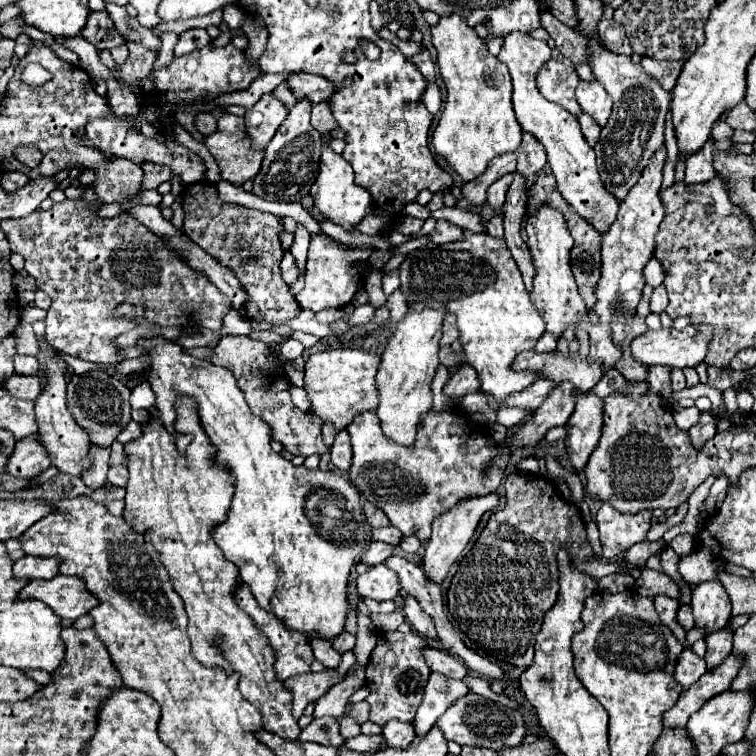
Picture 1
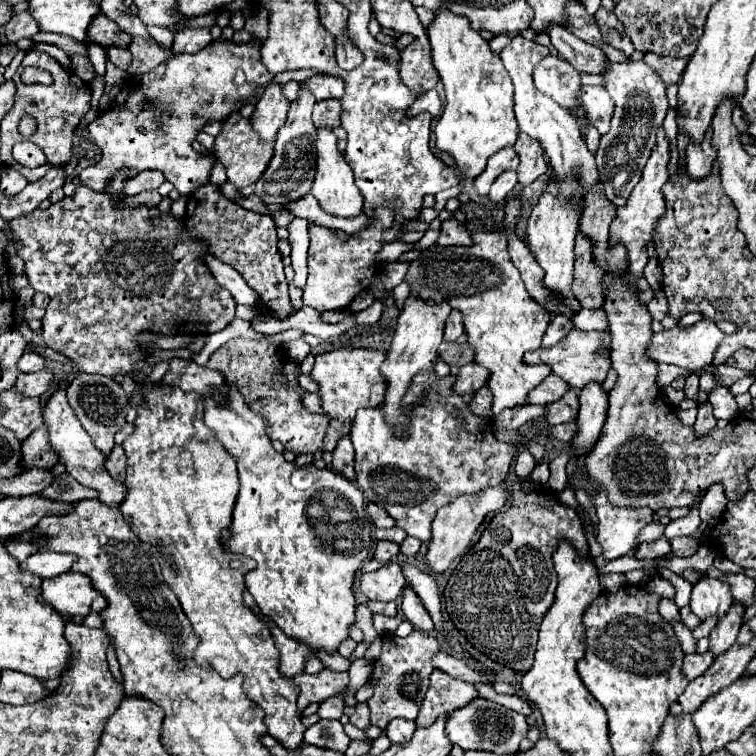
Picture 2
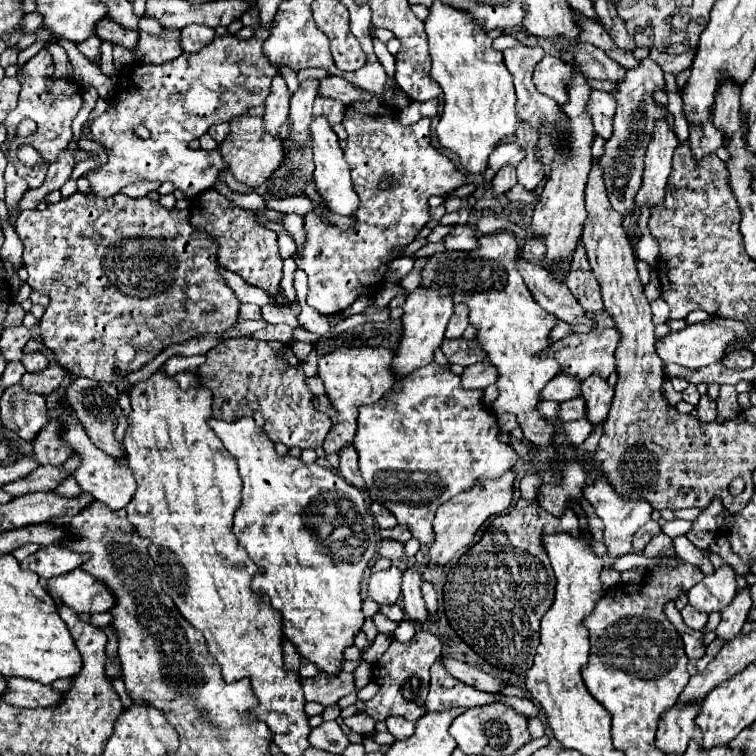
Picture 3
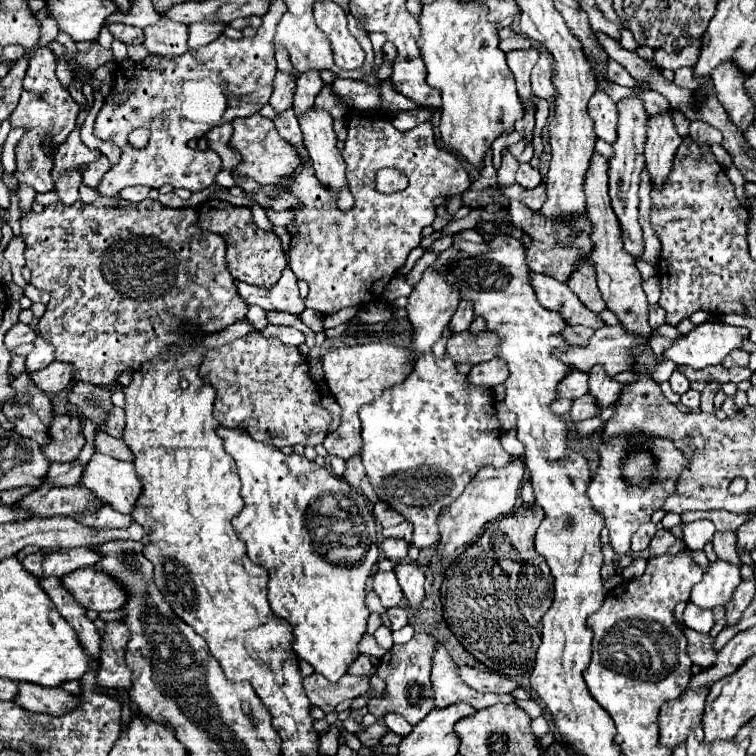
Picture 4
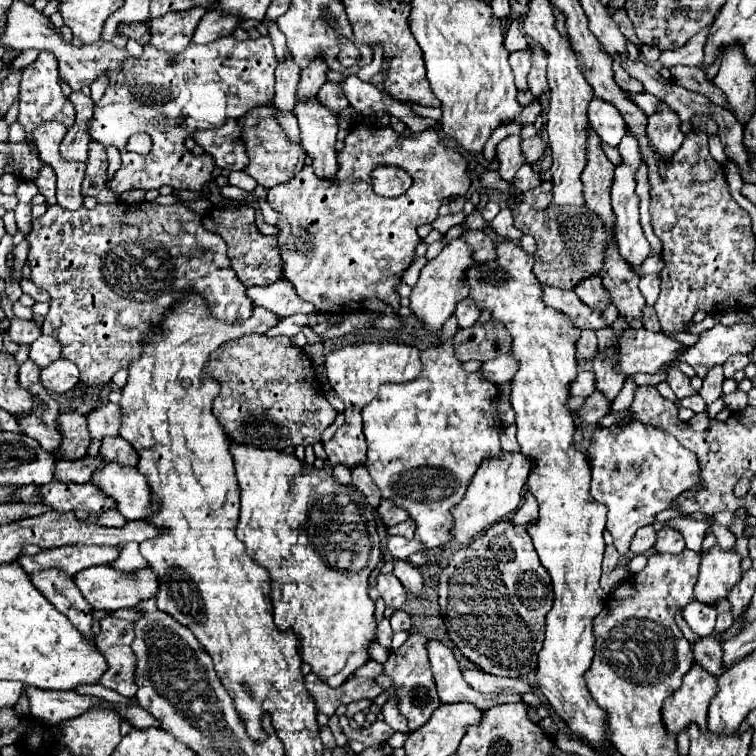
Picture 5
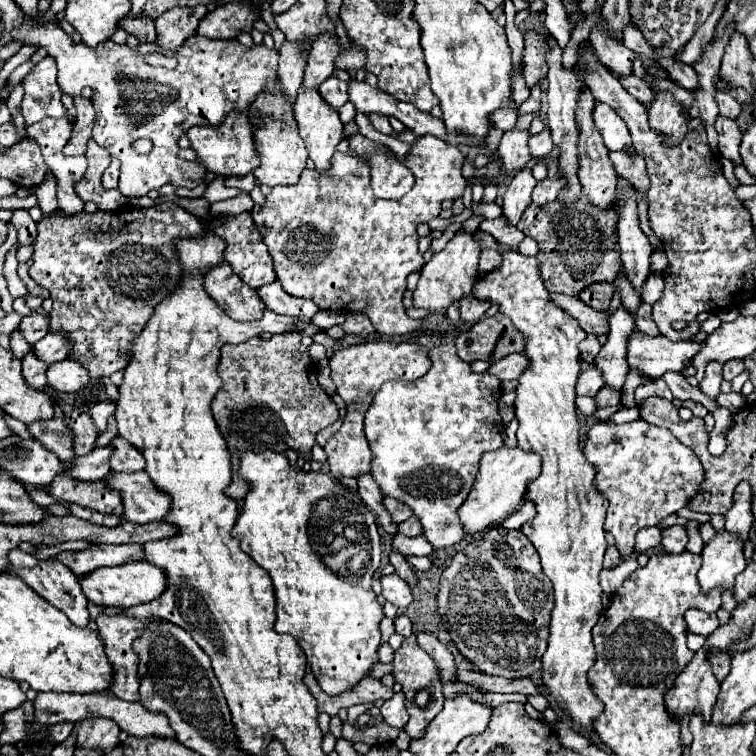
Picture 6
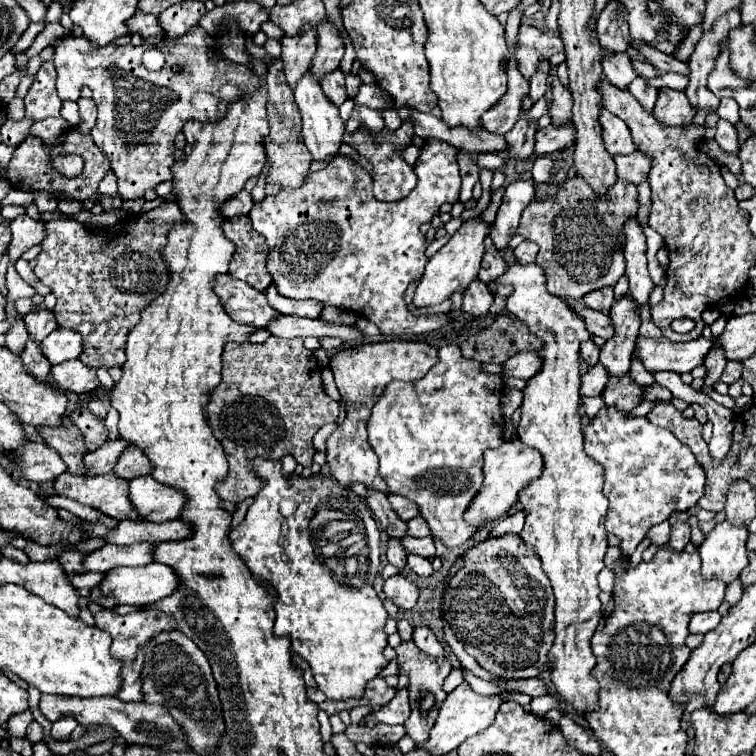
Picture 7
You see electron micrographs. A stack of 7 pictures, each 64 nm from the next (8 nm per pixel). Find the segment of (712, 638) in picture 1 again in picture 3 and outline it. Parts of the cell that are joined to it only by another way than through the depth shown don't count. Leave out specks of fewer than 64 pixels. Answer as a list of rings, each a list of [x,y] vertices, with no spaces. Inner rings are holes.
[[[750,590],[738,592],[734,596],[732,604],[728,608],[724,608],[724,612],[722,612],[722,620],[720,620],[718,628],[716,628],[716,638],[722,640],[722,642],[734,640],[740,634],[740,630],[742,630],[746,618],[748,618],[750,608],[752,608]]]

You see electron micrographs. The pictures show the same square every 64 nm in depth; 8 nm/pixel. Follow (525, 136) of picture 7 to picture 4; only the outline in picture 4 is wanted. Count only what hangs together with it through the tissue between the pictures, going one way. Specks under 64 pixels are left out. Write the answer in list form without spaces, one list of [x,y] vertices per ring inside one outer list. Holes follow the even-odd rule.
[[[502,152],[502,166],[498,168],[498,184],[500,184],[500,188],[516,184],[516,180],[514,180],[516,170],[518,170],[516,158],[510,156],[508,152]]]

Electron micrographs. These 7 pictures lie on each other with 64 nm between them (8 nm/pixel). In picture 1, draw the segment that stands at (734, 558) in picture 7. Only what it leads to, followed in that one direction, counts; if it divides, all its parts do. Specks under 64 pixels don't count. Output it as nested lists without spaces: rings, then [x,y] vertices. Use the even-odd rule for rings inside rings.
[[[704,582],[692,590],[692,612],[696,620],[696,628],[704,628],[706,636],[724,628],[730,614],[730,598],[720,582]]]

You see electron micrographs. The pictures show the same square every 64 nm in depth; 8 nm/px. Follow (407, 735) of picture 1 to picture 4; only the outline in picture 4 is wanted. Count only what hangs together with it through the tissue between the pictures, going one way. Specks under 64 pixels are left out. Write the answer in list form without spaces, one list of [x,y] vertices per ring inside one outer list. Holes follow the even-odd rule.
[[[386,714],[386,716],[384,716],[384,724],[386,724],[392,732],[396,732],[398,736],[406,736],[406,734],[412,732],[412,726],[410,726],[402,716],[398,716],[398,714]]]

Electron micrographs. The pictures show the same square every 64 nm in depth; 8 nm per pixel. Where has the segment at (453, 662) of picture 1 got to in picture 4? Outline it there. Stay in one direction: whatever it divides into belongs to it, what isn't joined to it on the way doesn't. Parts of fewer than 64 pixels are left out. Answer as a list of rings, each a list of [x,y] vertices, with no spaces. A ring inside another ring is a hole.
[[[458,666],[458,676],[474,690],[478,692],[506,692],[510,694],[512,690],[518,688],[516,682],[508,680],[508,678],[502,678],[500,674],[494,674],[494,672],[482,672],[478,668],[472,668],[472,666]]]

